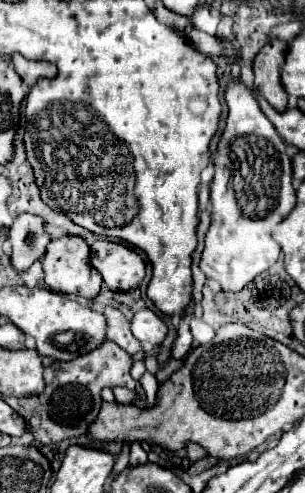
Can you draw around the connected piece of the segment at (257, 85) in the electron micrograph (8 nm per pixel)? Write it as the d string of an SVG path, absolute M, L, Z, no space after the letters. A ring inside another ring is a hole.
M274 40L262 46L262 50L254 58L254 86L252 92L256 96L264 96L264 100L274 108L284 112L288 108L288 94L280 84L280 66L284 64L284 48L286 42Z

